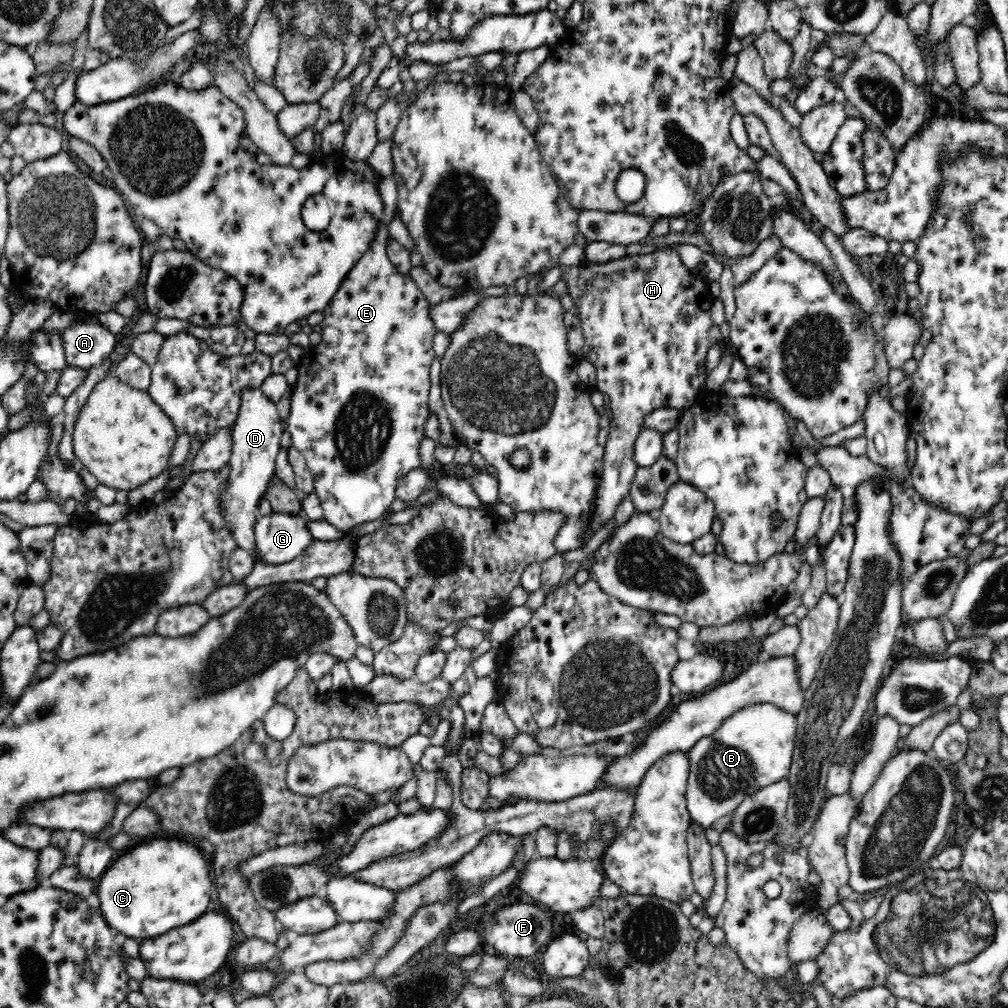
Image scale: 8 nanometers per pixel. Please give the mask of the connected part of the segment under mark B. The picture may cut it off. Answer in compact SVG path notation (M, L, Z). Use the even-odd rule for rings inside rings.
M766 702L732 712L712 734L695 742L687 751L690 770L688 770L685 796L692 820L707 829L718 818L736 810L736 806L752 792L784 779L793 761L798 727L797 714L786 712L779 706Z

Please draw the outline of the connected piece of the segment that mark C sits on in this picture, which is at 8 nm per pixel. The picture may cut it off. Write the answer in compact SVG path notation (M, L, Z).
M148 838L141 842L139 845L132 847L130 852L126 852L126 850L117 854L115 862L102 874L99 878L99 884L96 887L96 895L98 899L100 899L100 913L104 918L104 921L109 924L110 927L114 928L114 930L118 930L118 932L122 932L125 934L127 938L131 939L149 939L156 938L157 936L166 934L167 932L174 931L177 928L182 928L184 925L190 924L194 922L194 920L198 920L198 918L202 918L204 914L206 914L206 910L208 910L208 904L213 900L212 898L212 890L215 887L215 882L210 878L209 862L207 862L207 857L204 852L200 852L198 848L194 848L194 846L190 846L190 844L186 844L186 842L178 842L178 840L167 840L167 839L153 839Z

